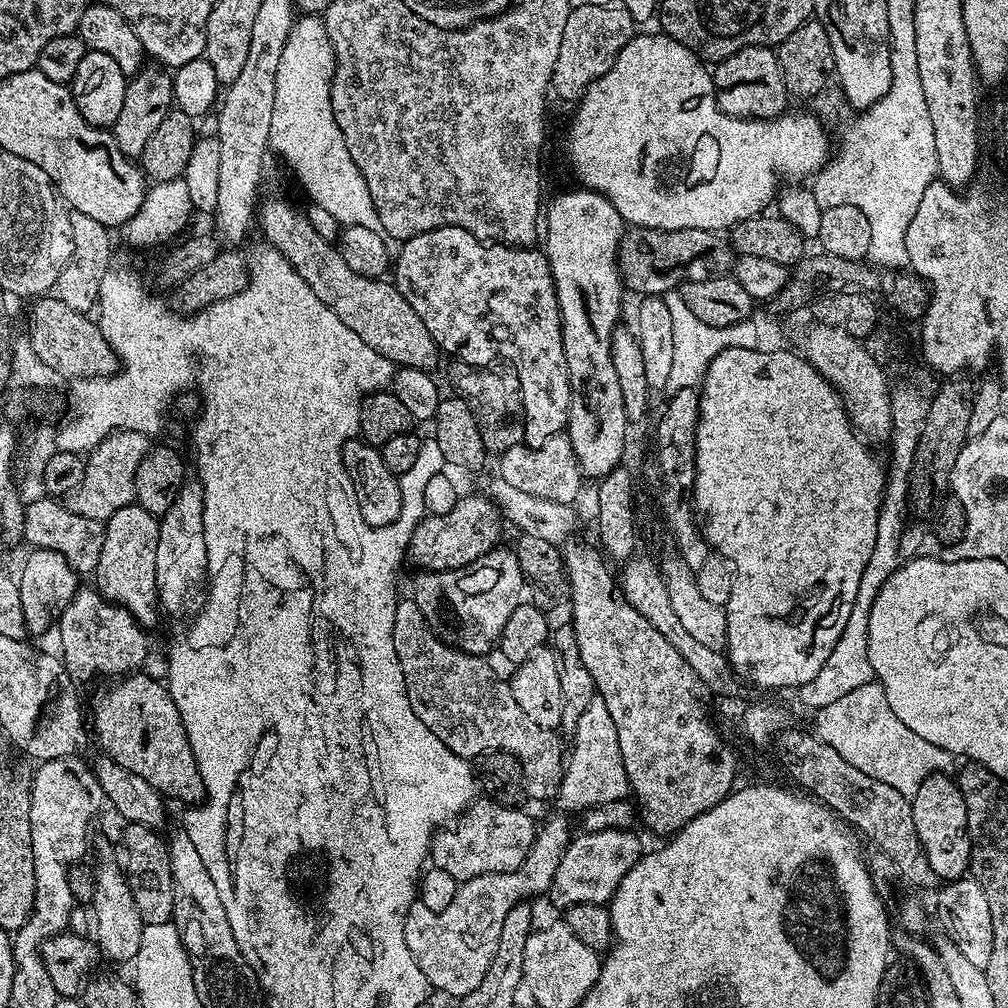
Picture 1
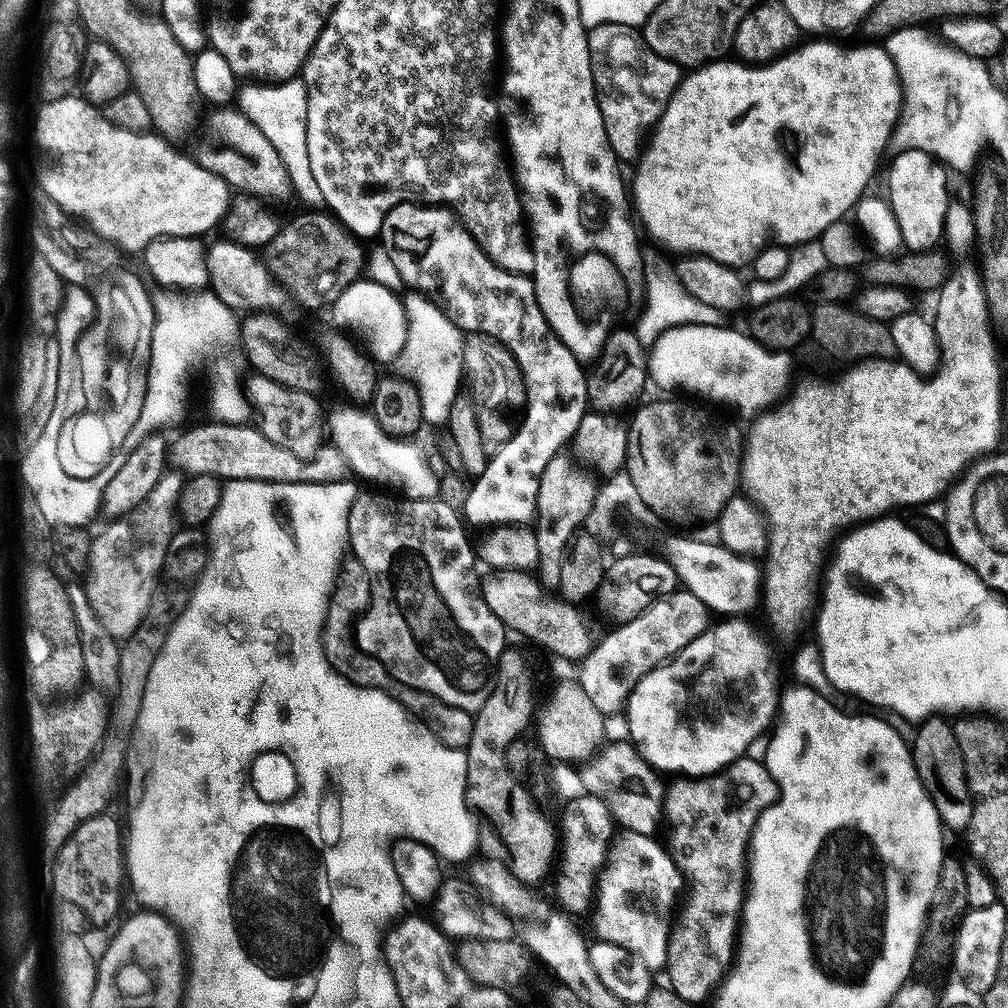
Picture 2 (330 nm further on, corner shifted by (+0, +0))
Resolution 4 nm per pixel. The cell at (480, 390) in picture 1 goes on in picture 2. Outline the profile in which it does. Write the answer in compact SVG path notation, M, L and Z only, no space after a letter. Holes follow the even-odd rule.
M480 332L465 335L462 362L466 392L476 405L476 417L482 430L482 446L489 454L497 452L502 446L506 446L513 434L512 412L519 413L525 407L524 376L520 373L520 367L512 351Z

